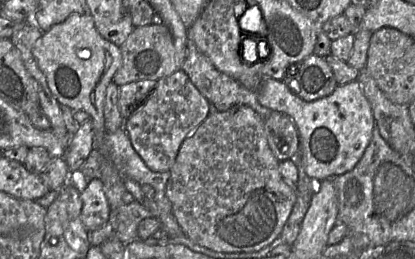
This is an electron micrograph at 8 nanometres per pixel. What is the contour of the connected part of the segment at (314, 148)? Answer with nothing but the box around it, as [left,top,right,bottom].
[257,77,375,181]

